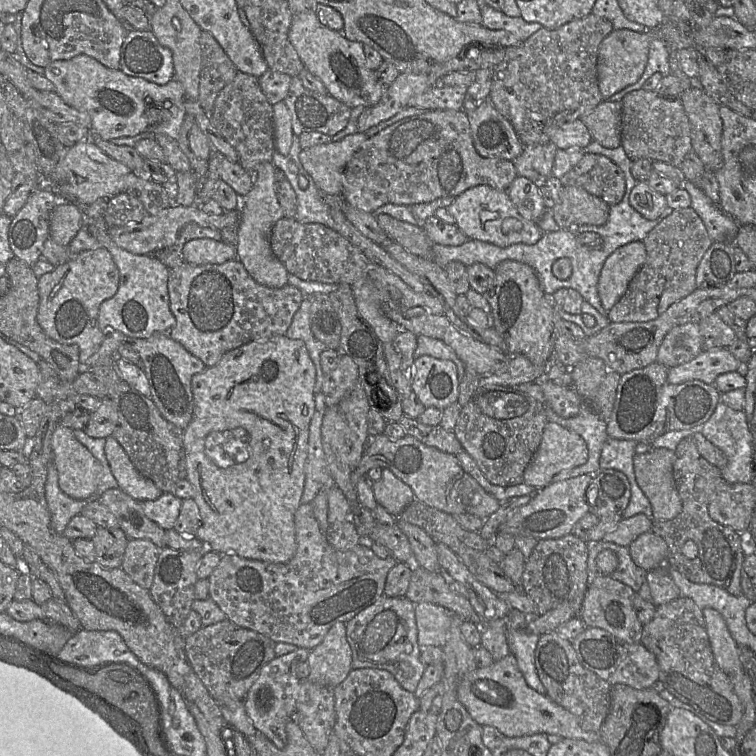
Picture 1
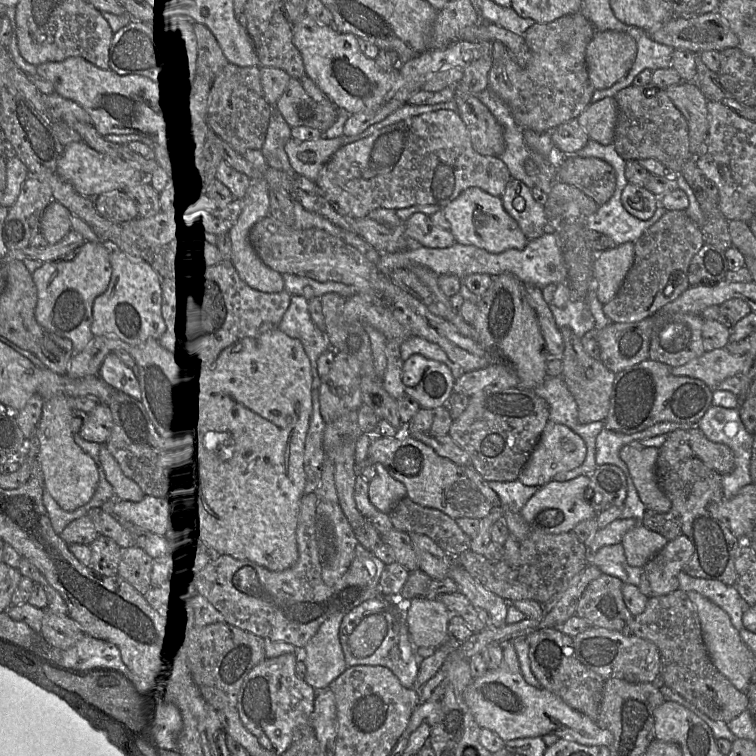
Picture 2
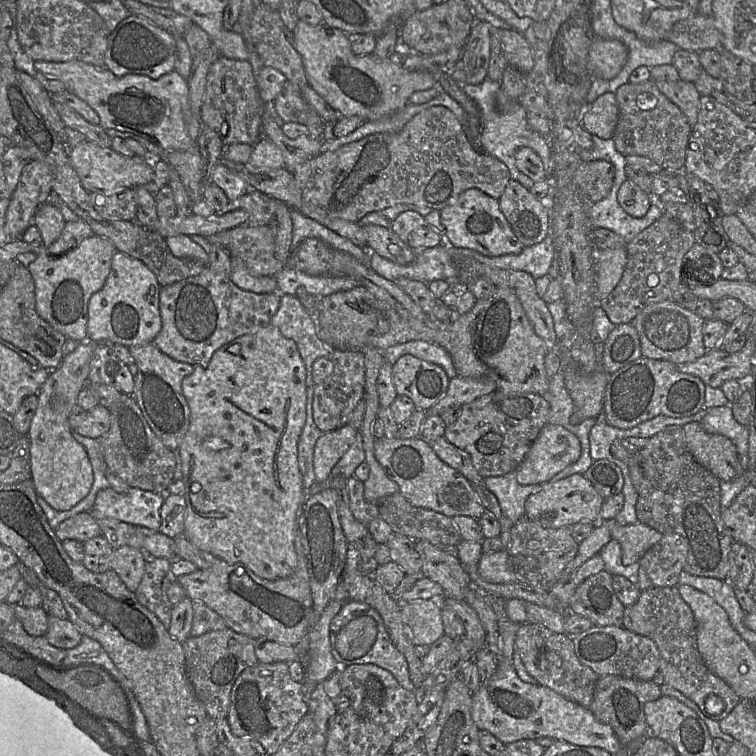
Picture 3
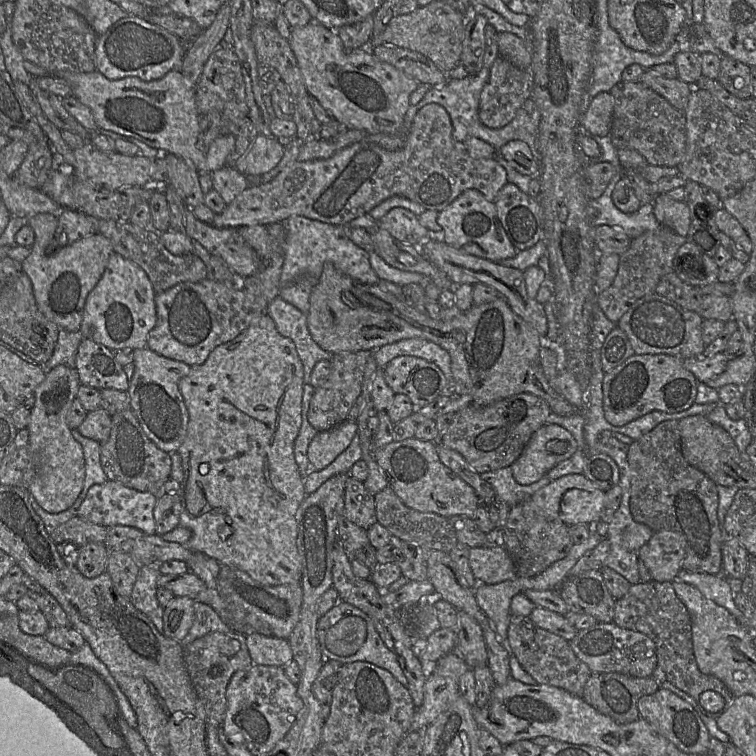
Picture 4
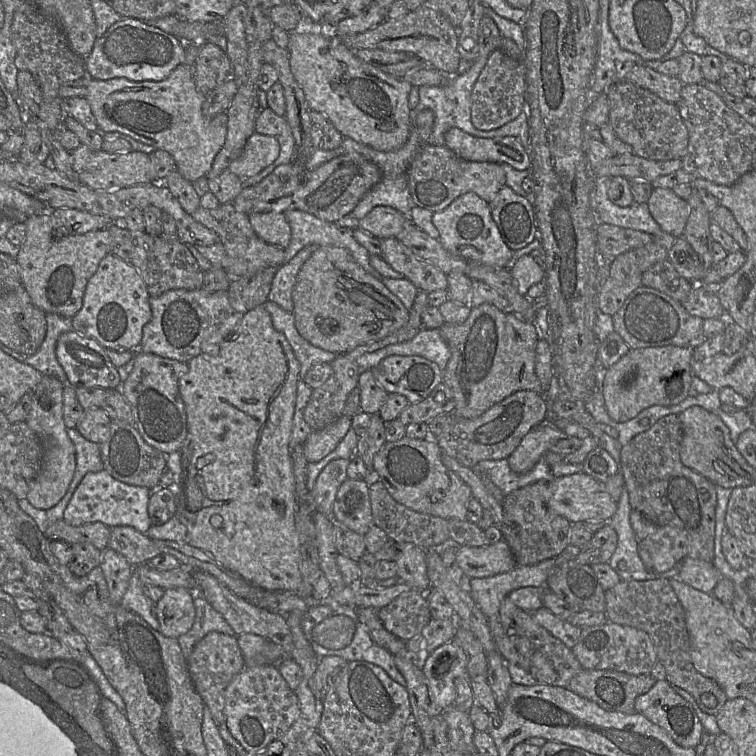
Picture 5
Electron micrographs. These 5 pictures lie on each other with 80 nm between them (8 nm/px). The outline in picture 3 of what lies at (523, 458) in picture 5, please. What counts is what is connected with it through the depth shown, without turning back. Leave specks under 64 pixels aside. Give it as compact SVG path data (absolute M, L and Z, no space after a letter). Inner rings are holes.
M547 423L515 470L517 481L521 485L545 484L580 455L581 443L576 435L561 425Z

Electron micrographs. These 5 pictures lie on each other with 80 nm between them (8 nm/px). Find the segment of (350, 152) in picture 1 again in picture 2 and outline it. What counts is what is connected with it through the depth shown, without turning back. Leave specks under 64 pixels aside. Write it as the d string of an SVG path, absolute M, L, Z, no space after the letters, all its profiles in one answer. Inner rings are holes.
M344 135L334 139L321 137L310 141L289 139L285 143L284 150L292 170L315 183L323 166L345 145L345 137Z

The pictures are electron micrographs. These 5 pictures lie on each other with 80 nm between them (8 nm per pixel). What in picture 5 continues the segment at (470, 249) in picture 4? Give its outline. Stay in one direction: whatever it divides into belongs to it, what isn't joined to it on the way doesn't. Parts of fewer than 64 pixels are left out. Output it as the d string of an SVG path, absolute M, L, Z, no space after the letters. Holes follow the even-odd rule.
M473 192L456 198L447 208L432 216L432 223L439 232L439 241L451 254L470 263L480 263L495 268L506 268L513 251L504 242L495 223L489 203Z

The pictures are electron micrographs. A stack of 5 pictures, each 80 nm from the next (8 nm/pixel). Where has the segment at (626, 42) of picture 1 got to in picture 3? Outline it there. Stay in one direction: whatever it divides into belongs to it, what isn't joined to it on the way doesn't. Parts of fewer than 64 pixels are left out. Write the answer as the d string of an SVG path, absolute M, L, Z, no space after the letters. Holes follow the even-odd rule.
M595 38L588 52L588 70L592 78L611 80L627 59L628 49L621 41Z

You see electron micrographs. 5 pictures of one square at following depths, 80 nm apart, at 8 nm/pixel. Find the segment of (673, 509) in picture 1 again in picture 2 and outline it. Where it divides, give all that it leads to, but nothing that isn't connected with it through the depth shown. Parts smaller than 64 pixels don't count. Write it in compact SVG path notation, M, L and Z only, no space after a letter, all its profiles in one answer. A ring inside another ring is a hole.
M625 445L621 448L619 455L627 464L645 507L660 514L667 513L671 508L671 501L661 489L656 476L658 448L635 449Z

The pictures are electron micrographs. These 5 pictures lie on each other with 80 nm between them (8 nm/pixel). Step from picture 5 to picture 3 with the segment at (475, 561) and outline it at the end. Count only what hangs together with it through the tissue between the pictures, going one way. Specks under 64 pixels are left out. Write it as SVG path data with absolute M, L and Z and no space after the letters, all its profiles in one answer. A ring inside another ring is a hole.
M504 548L491 554L483 553L477 564L477 571L490 583L504 584L517 581L511 557Z

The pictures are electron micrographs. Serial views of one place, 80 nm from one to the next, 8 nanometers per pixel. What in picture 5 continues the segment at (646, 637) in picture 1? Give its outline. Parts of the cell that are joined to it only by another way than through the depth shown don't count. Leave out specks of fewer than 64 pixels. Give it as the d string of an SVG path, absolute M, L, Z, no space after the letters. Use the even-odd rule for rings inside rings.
M656 578L643 581L621 580L605 590L608 621L646 632L651 638L659 661L665 668L665 680L687 691L701 711L715 716L728 700L722 688L694 667L690 653L690 638L684 609L669 583L670 579Z

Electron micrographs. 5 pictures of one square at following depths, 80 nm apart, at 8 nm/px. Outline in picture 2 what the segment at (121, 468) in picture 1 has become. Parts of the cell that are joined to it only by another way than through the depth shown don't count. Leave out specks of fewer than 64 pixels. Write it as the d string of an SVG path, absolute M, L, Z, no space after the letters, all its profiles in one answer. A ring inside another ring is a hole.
M106 444L101 445L99 459L101 461L106 480L111 484L117 499L139 502L145 494L136 482L122 472L119 464L108 451Z

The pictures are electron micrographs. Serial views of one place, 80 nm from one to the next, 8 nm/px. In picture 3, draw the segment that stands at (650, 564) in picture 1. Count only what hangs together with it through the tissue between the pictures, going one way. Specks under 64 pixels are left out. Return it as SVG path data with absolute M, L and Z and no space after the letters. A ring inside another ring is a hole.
M640 522L624 526L613 523L612 527L612 538L621 544L622 563L624 566L639 562L640 558L662 536L663 534L660 532Z

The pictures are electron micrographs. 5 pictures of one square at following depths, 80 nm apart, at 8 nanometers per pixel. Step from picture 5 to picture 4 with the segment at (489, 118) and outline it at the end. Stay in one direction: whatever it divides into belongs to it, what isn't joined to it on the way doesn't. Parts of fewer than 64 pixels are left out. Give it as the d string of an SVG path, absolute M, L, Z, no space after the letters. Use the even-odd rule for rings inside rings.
M499 56L491 65L489 78L481 91L479 120L488 128L502 128L513 120L520 109L527 106L528 100L530 100L530 71L520 69Z

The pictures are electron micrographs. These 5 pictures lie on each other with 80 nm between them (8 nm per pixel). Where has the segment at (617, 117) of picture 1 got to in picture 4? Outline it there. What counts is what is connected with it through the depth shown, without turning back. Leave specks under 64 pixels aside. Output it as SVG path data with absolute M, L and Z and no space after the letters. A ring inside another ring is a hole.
M601 92L589 99L580 119L582 131L591 136L609 136L613 109L614 99L609 92Z

